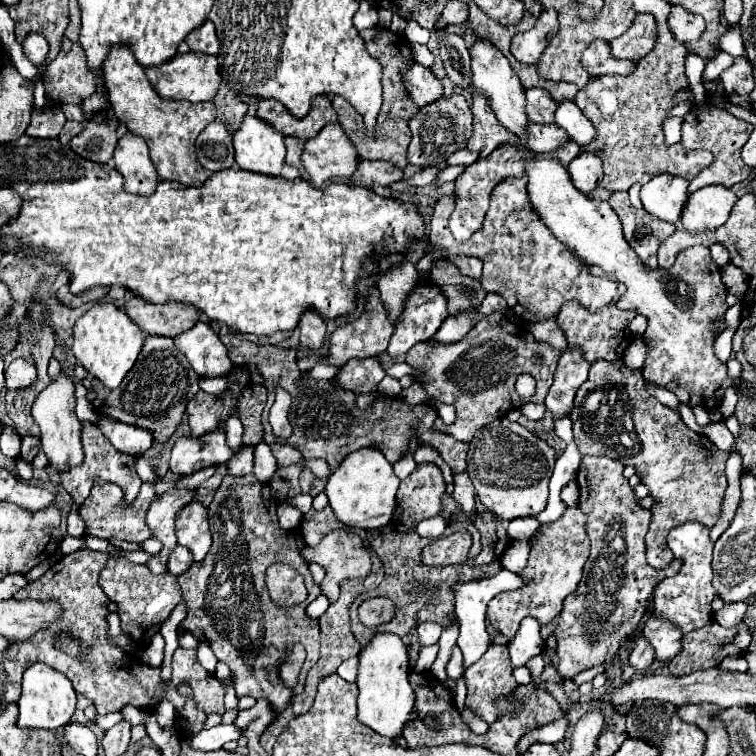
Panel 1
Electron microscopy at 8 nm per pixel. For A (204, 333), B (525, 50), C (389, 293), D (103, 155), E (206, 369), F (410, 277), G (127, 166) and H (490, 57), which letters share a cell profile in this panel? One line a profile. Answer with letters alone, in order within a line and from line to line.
A E
B
C F
D
G
H

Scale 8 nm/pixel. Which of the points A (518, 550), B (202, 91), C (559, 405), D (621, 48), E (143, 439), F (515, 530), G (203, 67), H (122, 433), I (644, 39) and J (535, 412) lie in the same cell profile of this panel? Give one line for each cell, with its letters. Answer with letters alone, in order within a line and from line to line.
A
B G
C
D I
E H
F
J

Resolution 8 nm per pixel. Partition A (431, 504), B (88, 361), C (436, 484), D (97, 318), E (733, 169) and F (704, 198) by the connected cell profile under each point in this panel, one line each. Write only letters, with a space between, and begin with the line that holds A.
A C
B D
E
F

